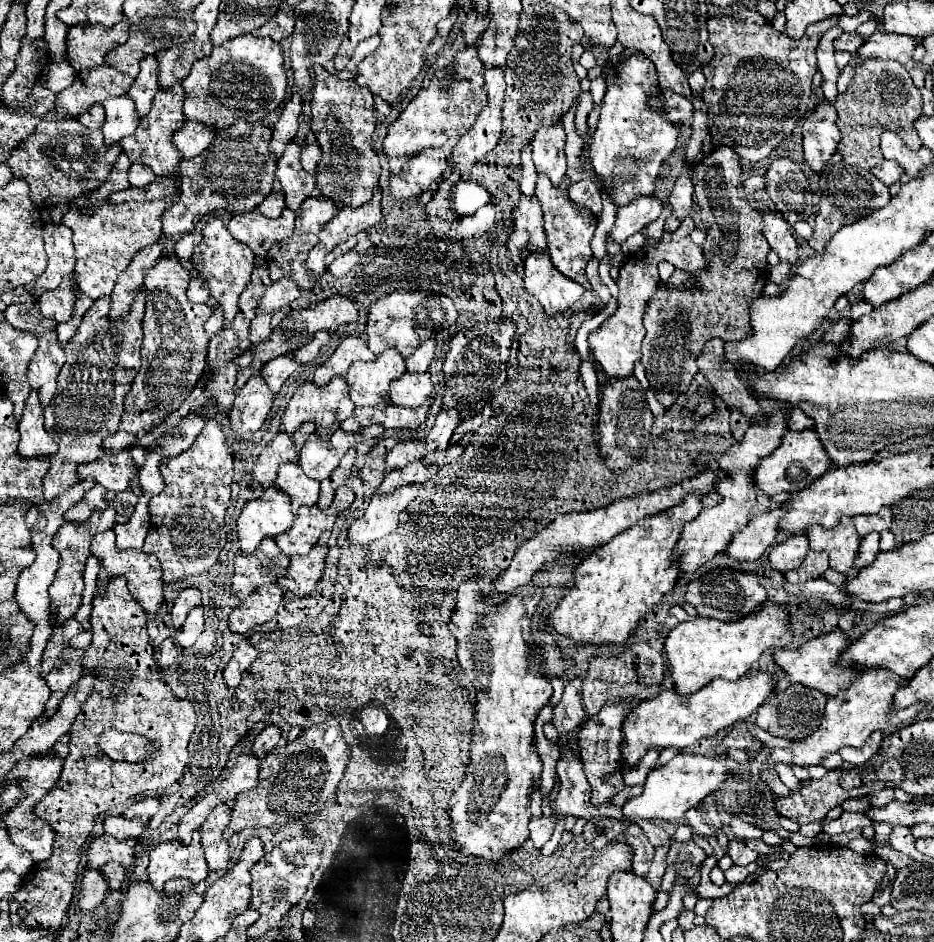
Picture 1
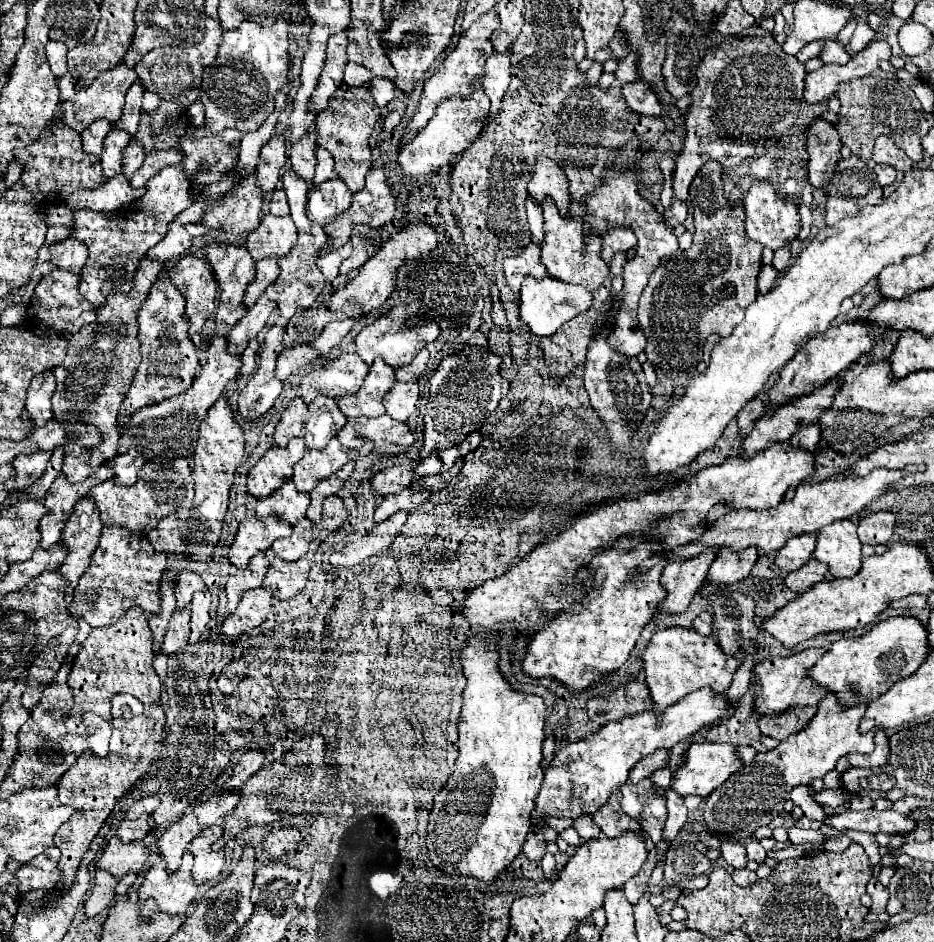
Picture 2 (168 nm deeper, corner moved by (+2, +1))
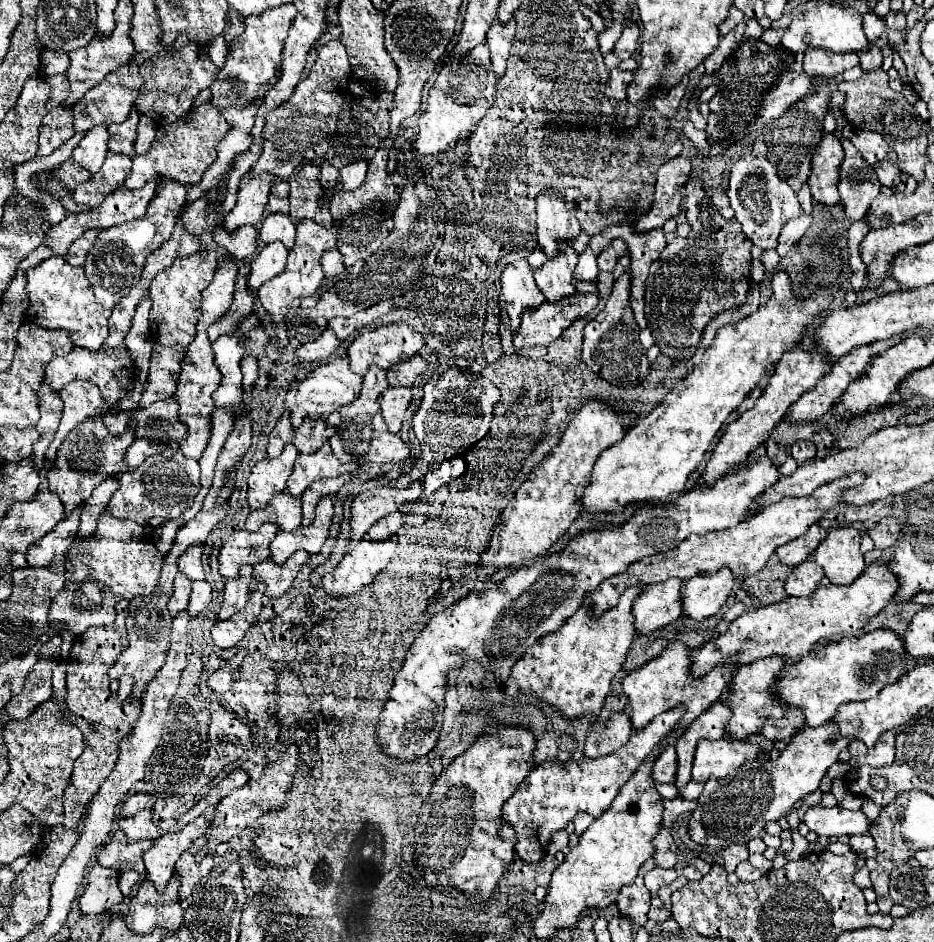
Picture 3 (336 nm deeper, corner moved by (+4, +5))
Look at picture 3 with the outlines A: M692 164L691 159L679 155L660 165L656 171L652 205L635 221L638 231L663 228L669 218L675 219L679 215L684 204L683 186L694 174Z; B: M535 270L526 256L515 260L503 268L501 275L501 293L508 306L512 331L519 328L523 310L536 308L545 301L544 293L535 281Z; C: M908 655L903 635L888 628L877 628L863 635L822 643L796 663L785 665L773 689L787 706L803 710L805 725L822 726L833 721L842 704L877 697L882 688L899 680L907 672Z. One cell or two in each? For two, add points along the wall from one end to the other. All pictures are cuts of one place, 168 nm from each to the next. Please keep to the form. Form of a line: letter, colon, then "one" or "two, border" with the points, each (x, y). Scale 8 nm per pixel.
A: one
B: one
C: one

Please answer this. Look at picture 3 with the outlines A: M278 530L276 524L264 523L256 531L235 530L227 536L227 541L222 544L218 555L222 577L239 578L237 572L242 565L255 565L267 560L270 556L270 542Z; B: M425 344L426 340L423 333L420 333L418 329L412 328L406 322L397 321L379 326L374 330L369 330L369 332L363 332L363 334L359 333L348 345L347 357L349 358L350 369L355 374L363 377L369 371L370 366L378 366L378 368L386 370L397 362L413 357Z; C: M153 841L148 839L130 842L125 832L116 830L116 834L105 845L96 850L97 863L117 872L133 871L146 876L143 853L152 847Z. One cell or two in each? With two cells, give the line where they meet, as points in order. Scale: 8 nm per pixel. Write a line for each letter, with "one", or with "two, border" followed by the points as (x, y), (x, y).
A: one
B: one
C: one

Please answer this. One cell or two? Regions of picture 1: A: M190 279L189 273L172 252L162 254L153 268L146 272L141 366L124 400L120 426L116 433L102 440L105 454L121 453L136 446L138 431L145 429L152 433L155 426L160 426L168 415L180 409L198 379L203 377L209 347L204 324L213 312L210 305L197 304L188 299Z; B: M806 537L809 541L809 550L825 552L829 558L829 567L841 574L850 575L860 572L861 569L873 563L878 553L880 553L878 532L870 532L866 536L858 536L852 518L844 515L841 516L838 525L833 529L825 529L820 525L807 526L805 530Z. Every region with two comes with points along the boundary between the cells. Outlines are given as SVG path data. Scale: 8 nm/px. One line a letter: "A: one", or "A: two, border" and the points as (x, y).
A: one
B: two, border (860, 538), (856, 555), (851, 565), (851, 572)

